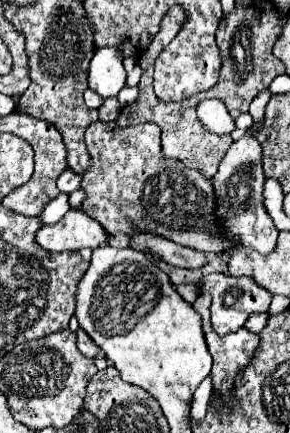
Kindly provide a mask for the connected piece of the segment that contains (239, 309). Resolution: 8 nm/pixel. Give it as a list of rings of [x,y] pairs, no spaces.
[[[210,273],[202,279],[202,291],[212,295],[212,305],[210,305],[210,319],[212,327],[216,333],[226,335],[244,325],[244,321],[252,313],[268,313],[268,307],[272,303],[272,295],[256,285],[250,277],[232,277],[226,273]]]

